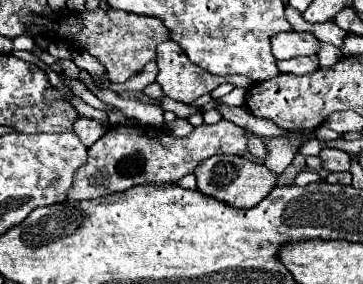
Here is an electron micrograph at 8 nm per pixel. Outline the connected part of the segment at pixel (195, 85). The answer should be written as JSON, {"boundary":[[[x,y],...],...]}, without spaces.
{"boundary":[[[167,40],[165,44],[157,46],[157,66],[159,66],[159,74],[157,74],[157,82],[161,84],[165,96],[173,98],[173,100],[179,100],[179,102],[185,102],[185,104],[193,104],[199,96],[211,92],[213,88],[217,88],[219,84],[223,82],[231,82],[235,86],[249,86],[251,80],[245,78],[245,76],[213,76],[205,70],[201,70],[199,66],[193,66],[193,62],[189,62],[187,54],[181,50],[181,46],[173,40]]]}

